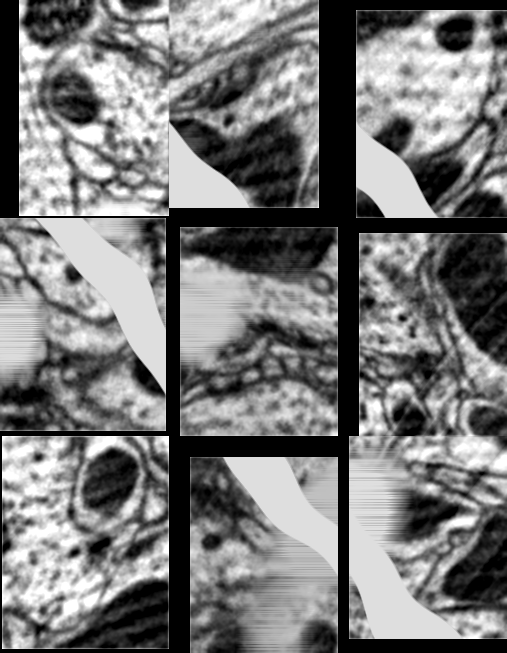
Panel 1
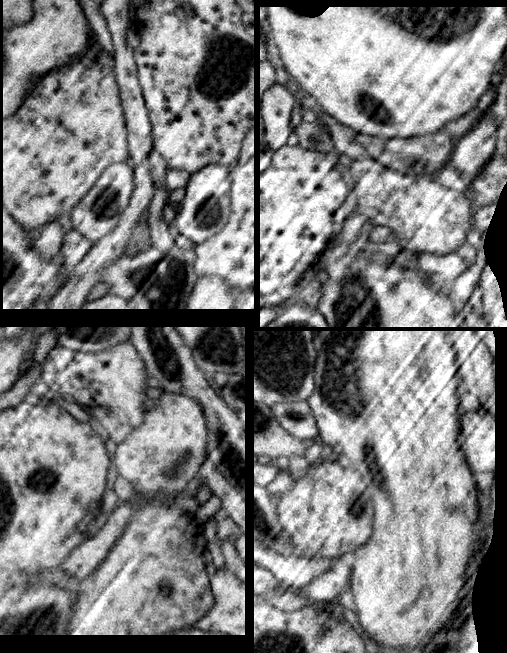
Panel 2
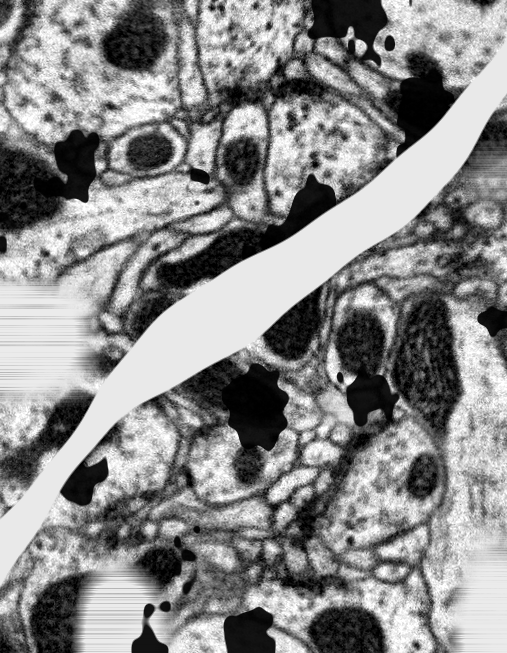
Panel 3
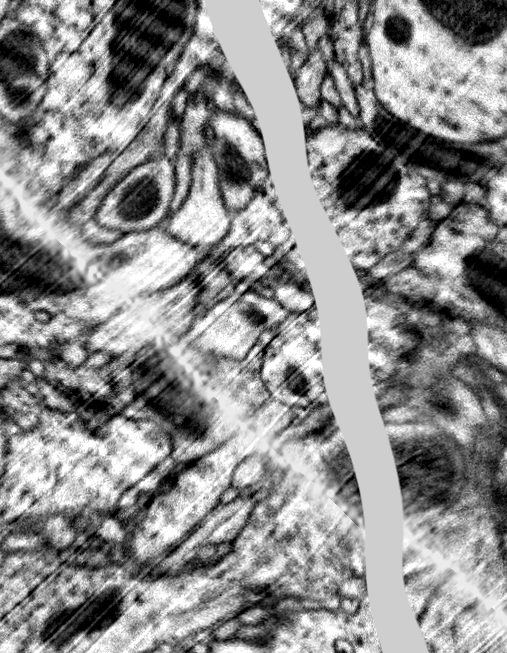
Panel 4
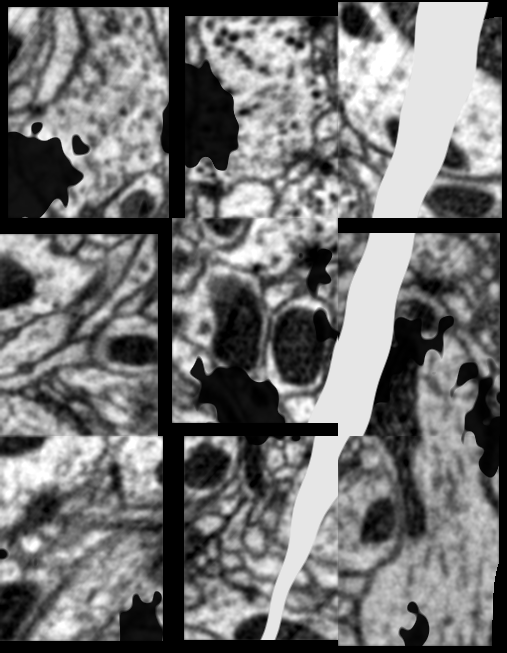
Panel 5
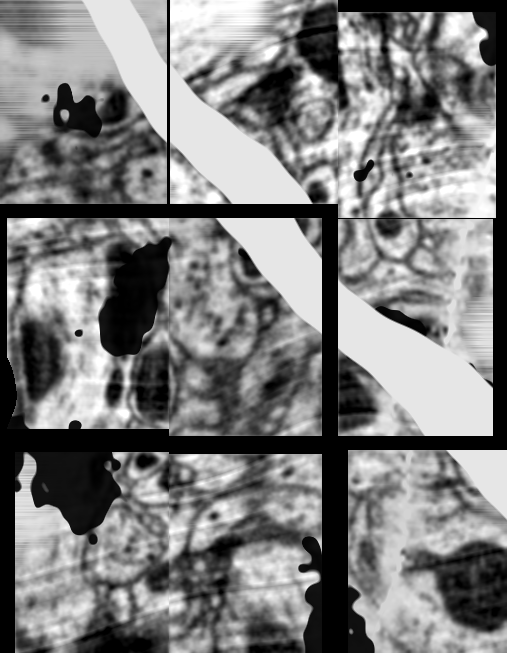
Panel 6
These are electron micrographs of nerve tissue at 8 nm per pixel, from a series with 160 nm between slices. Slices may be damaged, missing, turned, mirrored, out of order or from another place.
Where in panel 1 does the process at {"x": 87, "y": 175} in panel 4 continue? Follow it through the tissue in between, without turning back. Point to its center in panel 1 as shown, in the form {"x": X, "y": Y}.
{"x": 21, "y": 637}

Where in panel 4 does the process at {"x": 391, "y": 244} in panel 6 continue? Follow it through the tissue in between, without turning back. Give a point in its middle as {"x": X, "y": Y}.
{"x": 139, "y": 201}

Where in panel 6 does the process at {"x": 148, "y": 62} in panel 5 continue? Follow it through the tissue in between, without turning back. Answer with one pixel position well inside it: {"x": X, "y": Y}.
{"x": 457, "y": 193}

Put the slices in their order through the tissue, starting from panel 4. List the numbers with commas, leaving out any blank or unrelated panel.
4, 1, 3, 5, 2, 6

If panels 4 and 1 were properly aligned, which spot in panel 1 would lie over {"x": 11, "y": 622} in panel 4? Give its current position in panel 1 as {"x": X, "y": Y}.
{"x": 285, "y": 121}

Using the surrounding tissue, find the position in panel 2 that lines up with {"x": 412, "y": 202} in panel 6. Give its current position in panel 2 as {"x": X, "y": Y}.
{"x": 77, "y": 184}

